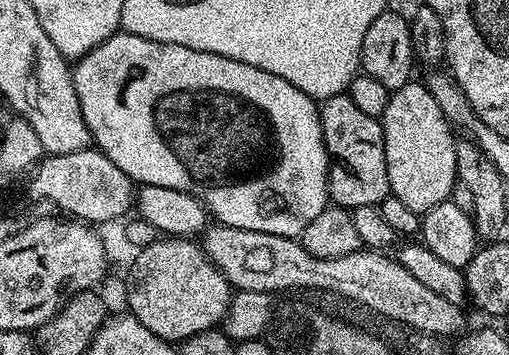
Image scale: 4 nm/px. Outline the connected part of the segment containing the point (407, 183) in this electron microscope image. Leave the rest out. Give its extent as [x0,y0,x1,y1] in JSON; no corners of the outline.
[382,79,457,214]

